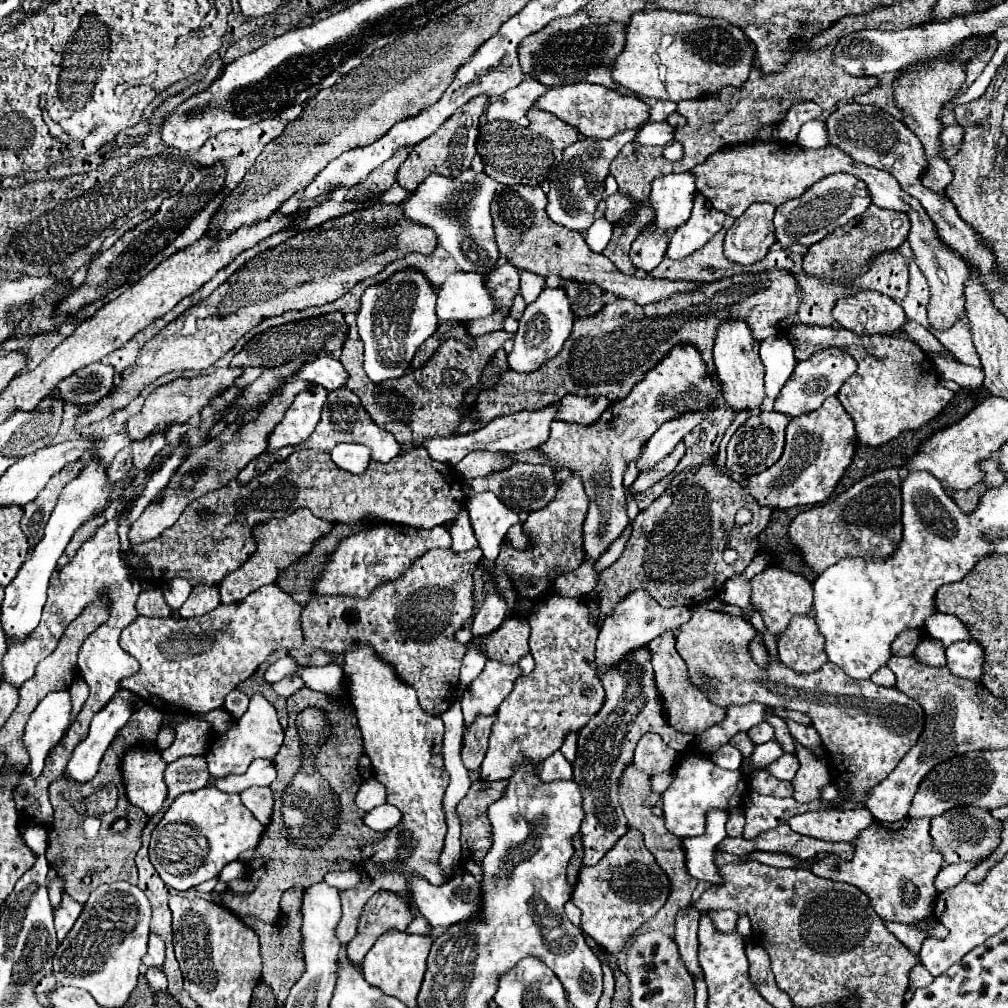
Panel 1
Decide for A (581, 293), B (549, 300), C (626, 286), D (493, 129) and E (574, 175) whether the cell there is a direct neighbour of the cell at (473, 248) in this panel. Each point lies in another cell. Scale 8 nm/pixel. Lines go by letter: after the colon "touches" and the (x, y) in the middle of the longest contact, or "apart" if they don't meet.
A: apart
B: apart
C: touches (492, 224)
D: touches (491, 177)
E: apart

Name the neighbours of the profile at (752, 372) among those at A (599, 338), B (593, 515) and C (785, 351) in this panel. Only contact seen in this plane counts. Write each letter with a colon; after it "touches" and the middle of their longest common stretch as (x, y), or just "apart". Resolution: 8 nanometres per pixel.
A: touches (715, 332)
B: touches (722, 386)
C: touches (764, 368)

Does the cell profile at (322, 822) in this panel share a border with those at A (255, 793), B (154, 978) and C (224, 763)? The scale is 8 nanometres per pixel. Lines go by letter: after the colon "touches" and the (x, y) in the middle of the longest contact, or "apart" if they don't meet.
A: touches (271, 806)
B: apart
C: touches (278, 749)

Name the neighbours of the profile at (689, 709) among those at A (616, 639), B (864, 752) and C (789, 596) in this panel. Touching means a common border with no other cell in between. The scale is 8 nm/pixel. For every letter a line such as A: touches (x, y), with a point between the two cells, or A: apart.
A: touches (660, 635)
B: touches (685, 663)
C: apart

